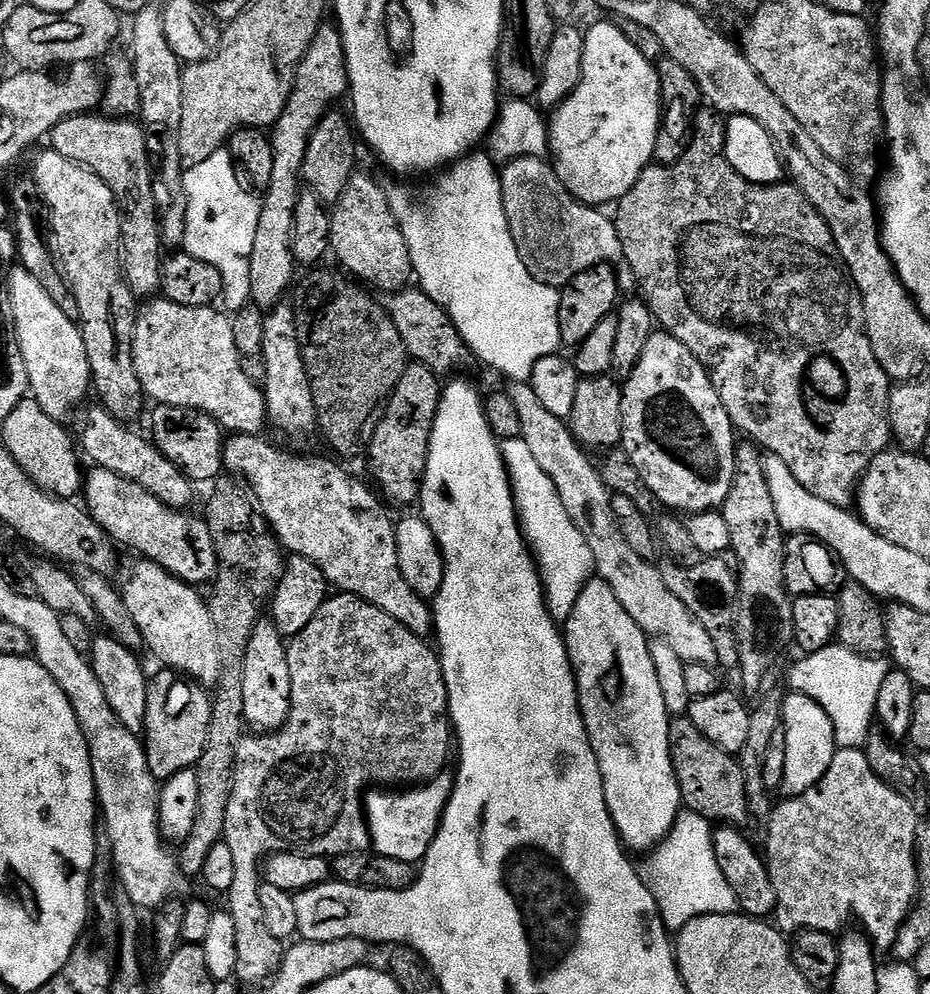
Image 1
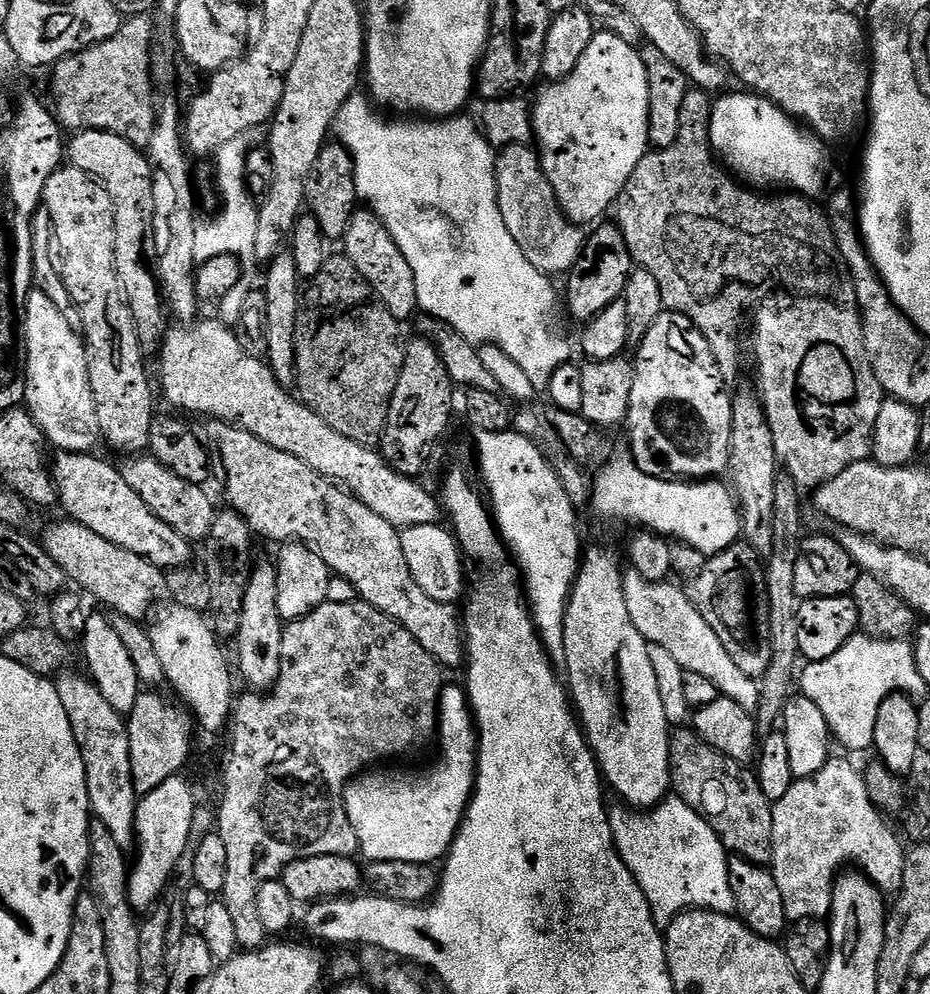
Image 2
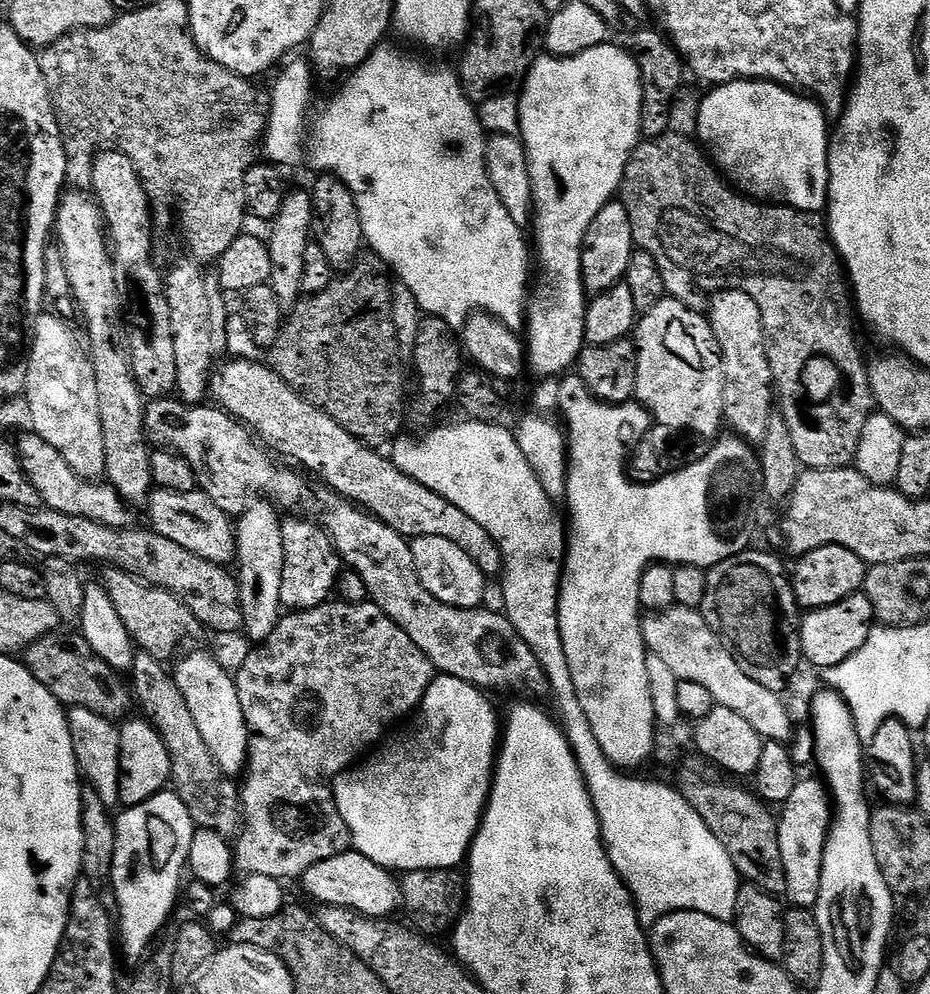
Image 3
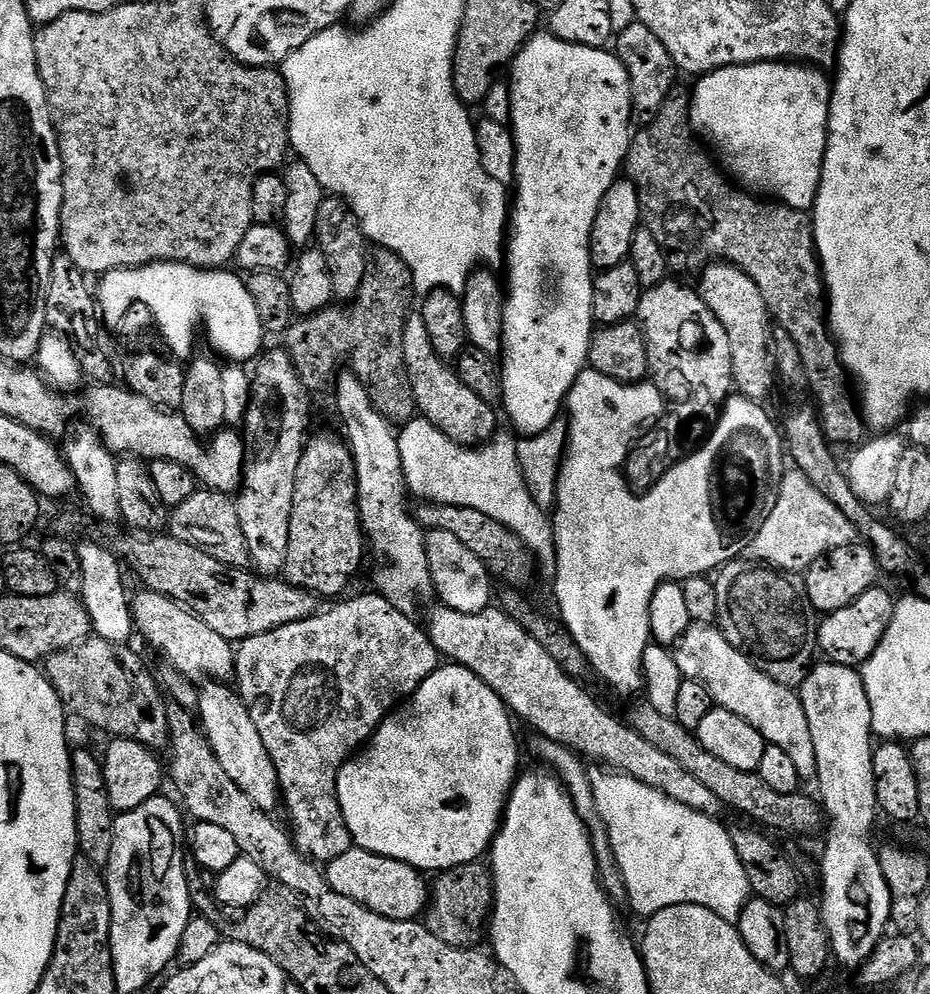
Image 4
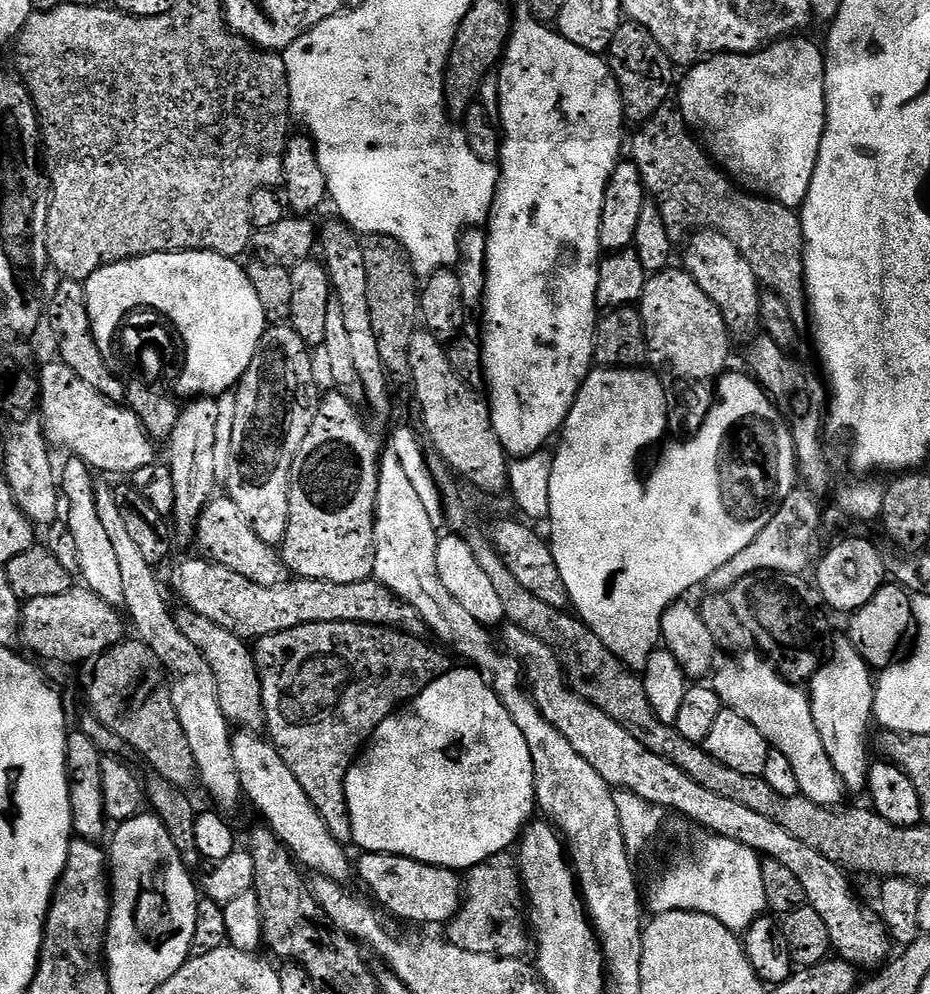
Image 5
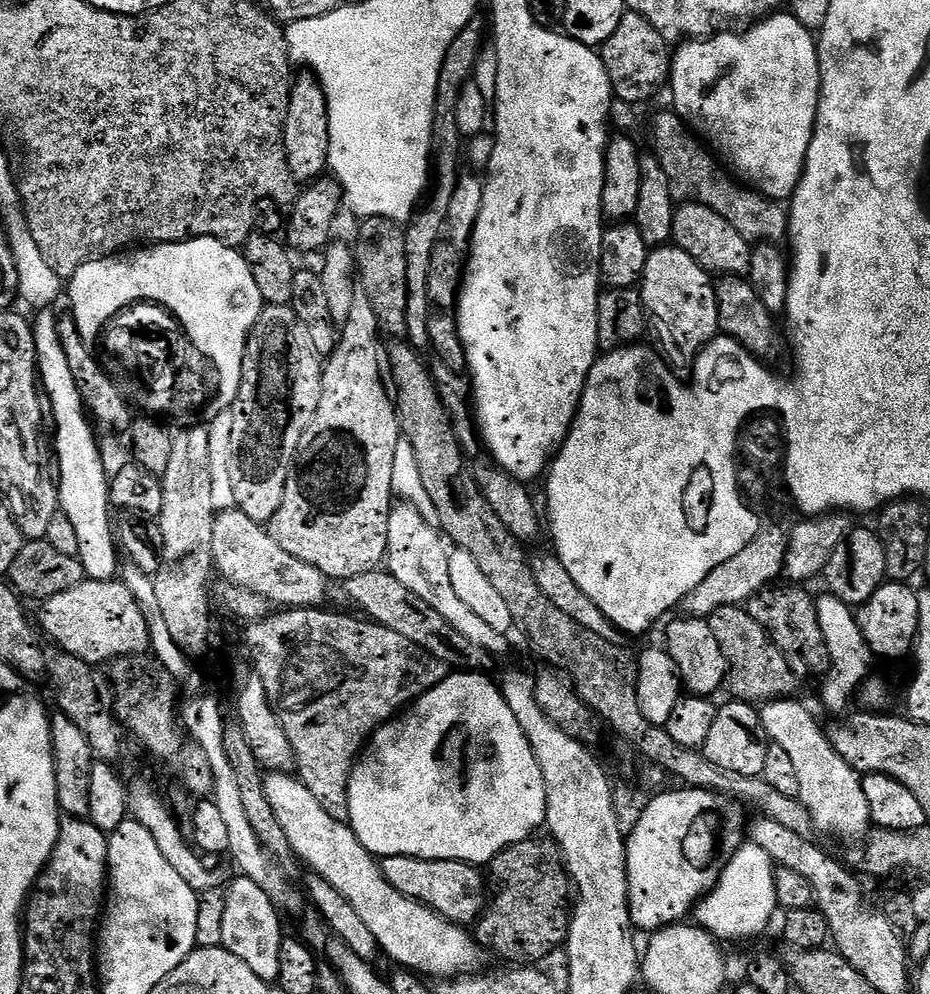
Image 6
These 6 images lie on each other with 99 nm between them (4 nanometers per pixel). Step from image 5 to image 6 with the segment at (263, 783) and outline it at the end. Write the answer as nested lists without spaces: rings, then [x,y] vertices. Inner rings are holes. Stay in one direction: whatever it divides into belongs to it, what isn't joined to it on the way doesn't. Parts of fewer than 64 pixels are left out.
[[[268,772],[264,777],[264,789],[266,798],[270,798],[270,807],[278,817],[278,823],[281,824],[282,830],[286,830],[286,838],[290,838],[293,857],[299,863],[301,860],[302,863],[309,864],[315,875],[330,882],[330,886],[334,886],[334,890],[338,890],[338,894],[342,894],[342,898],[346,898],[346,902],[354,906],[354,911],[370,929],[370,934],[378,938],[378,946],[385,957],[388,955],[396,966],[424,978],[429,978],[428,976],[455,978],[476,974],[483,969],[480,967],[484,964],[486,952],[476,941],[475,935],[467,927],[452,924],[444,916],[439,916],[433,908],[426,907],[418,900],[406,898],[406,894],[394,890],[394,886],[386,882],[377,857],[364,849],[362,842],[353,834],[351,827],[345,821],[335,820],[330,818],[330,814],[326,814],[322,802],[318,802],[318,798],[314,798],[314,794],[306,790],[306,786],[299,778],[286,772]]]

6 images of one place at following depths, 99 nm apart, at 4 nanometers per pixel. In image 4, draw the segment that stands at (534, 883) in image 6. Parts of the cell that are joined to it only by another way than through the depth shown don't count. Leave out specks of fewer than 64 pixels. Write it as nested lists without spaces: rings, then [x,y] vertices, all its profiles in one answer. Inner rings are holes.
[[[484,862],[447,868],[431,881],[428,907],[422,923],[434,938],[442,938],[446,946],[472,948],[486,936],[486,925],[492,915],[492,873]]]

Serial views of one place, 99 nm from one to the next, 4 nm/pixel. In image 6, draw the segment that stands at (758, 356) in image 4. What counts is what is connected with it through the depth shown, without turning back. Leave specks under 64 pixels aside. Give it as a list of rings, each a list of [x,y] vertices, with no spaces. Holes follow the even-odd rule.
[[[684,202],[677,207],[674,214],[671,243],[675,247],[686,250],[698,266],[702,266],[710,274],[721,276],[744,276],[750,270],[753,245],[726,218],[722,218],[714,210],[701,204]]]

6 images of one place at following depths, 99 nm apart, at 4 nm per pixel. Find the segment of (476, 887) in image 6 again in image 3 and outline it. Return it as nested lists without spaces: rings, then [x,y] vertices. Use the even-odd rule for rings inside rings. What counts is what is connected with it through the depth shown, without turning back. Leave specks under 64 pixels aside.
[[[349,850],[334,858],[326,858],[326,862],[318,862],[310,866],[302,877],[304,888],[317,900],[317,905],[338,906],[360,912],[373,918],[388,918],[391,912],[400,912],[400,880],[391,868],[378,866],[378,862],[370,862],[361,852]]]

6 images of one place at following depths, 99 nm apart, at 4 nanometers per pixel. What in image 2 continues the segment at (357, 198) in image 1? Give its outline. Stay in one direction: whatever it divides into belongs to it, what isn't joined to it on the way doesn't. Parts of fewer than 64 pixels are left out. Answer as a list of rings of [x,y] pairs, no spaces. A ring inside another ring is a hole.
[[[357,211],[342,244],[343,255],[359,270],[360,276],[376,291],[377,298],[388,307],[396,320],[407,322],[412,315],[417,315],[420,303],[414,270],[410,270],[410,262],[406,262],[402,250],[398,250],[398,242],[394,242],[390,230],[386,230],[386,226],[372,211]]]

